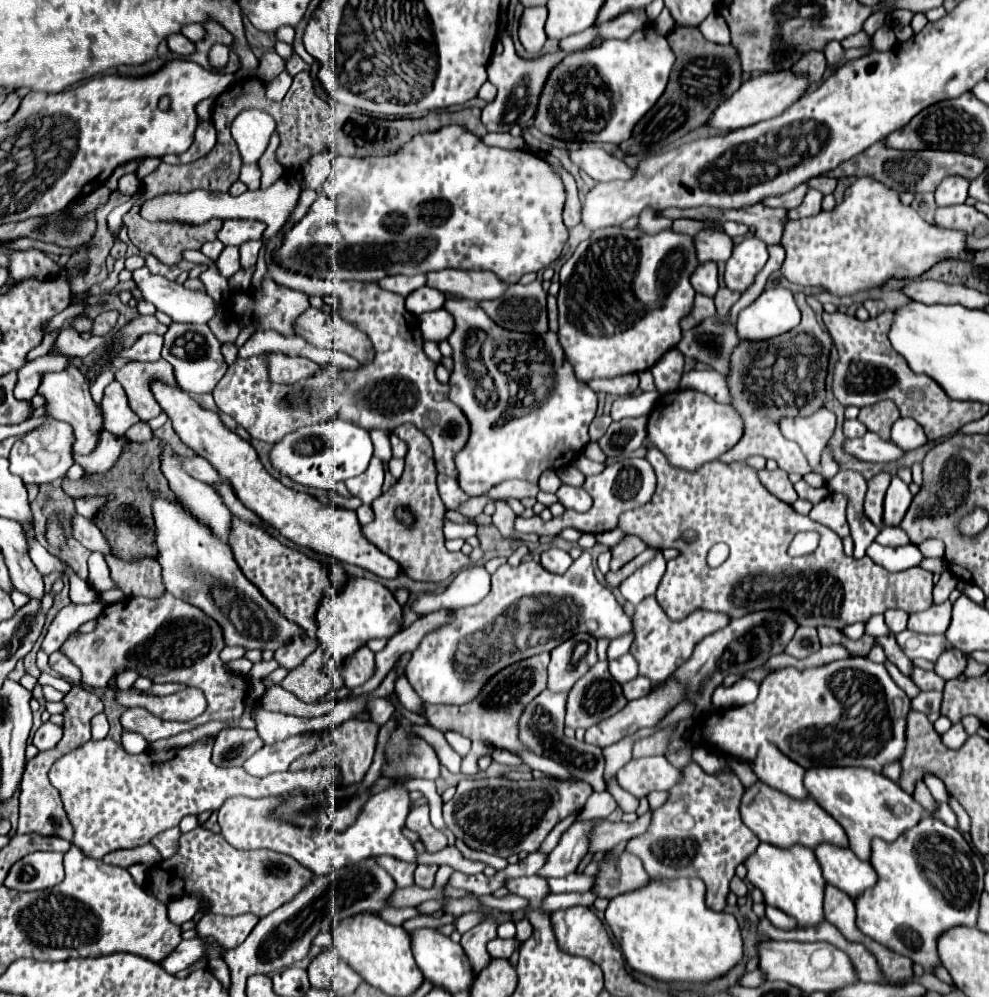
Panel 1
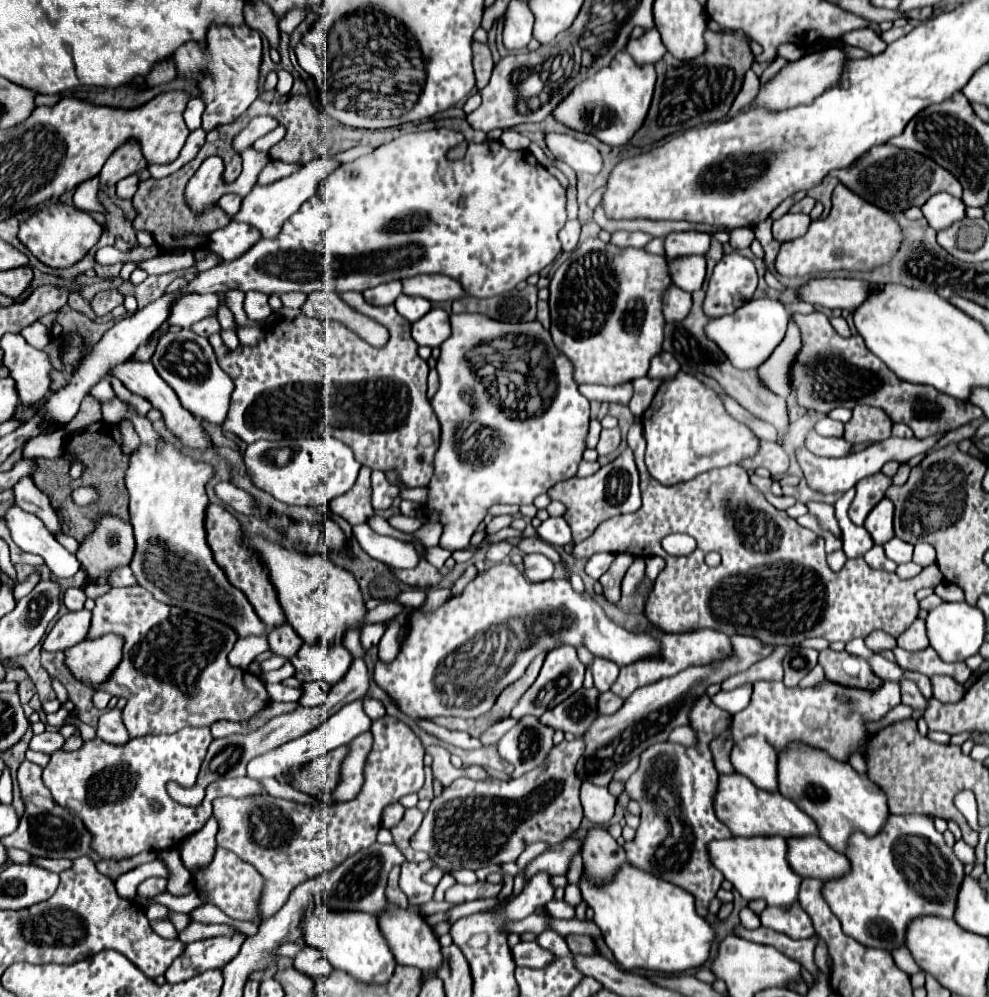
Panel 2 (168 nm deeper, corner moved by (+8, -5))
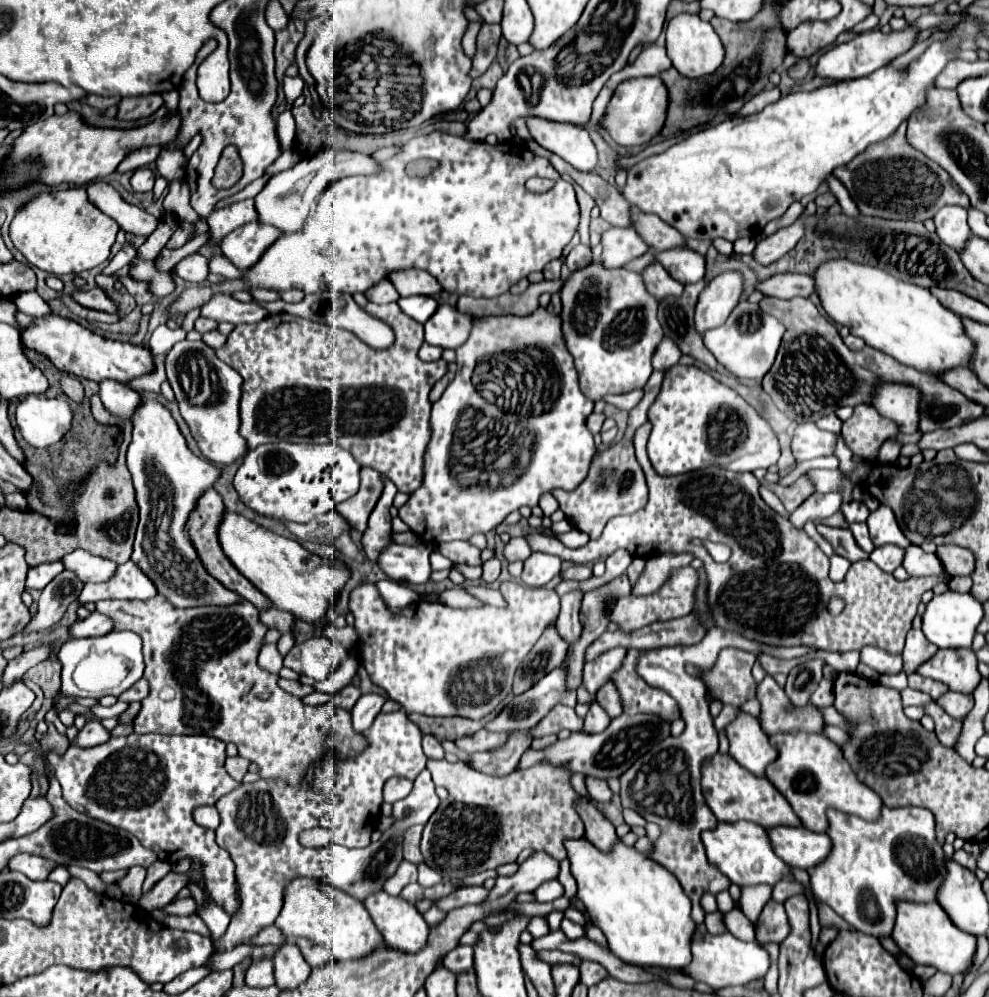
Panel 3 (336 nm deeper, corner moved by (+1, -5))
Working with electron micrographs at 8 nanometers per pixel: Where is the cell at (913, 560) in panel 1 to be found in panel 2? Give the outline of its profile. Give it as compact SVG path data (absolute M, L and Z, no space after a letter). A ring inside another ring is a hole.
M875 545L873 549L869 549L867 553L865 553L865 557L863 557L873 569L885 569L885 571L895 571L895 563L893 561L889 561L887 557L885 557L885 551L881 551L881 545Z

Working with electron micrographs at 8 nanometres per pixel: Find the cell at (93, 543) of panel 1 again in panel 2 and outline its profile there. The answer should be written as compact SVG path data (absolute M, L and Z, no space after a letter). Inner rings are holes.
M31 477L21 479L21 483L17 483L17 487L13 489L13 493L15 493L15 503L17 503L23 511L37 515L37 517L45 523L45 527L47 527L49 531L53 531L53 533L55 533L55 531L61 531L61 523L57 521L59 517L57 517L55 509L51 507L47 495L41 493L41 491L35 487L35 483L31 481Z

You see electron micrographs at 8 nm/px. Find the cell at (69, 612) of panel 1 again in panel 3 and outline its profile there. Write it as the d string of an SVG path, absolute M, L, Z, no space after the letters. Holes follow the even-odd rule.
M94 611L86 619L74 621L70 625L68 633L70 633L72 639L78 639L78 637L98 637L98 635L106 635L110 629L112 629L112 621L108 621L106 615Z

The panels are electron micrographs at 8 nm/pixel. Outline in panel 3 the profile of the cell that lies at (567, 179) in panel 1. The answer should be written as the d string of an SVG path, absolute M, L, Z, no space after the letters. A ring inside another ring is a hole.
M578 243L572 247L572 251L566 257L566 265L570 271L576 271L576 267L586 267L586 263L592 263L592 249L584 243Z

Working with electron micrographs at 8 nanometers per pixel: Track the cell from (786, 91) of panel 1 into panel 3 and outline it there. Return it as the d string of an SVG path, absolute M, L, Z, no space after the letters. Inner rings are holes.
M910 25L906 29L902 29L902 31L892 31L890 35L884 35L882 31L860 33L860 35L856 35L856 39L824 51L820 55L820 59L818 59L818 63L816 63L814 77L830 79L830 81L846 81L846 79L866 77L866 75L874 73L876 69L888 65L892 59L896 59L904 51L908 51L914 45L914 41L916 41L916 33L918 31L912 29Z

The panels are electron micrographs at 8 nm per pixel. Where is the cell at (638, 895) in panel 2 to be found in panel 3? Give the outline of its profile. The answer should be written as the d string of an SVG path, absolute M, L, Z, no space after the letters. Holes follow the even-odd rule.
M572 839L566 843L570 871L578 883L578 899L586 905L588 915L596 927L600 927L608 939L608 947L620 955L626 963L642 965L642 967L664 967L664 969L684 969L692 961L692 937L696 931L696 923L690 915L692 901L680 887L678 879L670 875L656 861L638 853L634 847L626 847L622 841L616 843L612 853L596 851L592 843L586 839Z

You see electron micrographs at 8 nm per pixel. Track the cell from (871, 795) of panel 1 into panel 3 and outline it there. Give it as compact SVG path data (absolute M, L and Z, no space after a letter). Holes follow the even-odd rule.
M772 735L770 743L778 749L778 759L776 763L772 763L772 767L768 767L768 779L788 799L788 803L792 805L792 809L796 811L796 815L800 817L806 829L812 829L816 833L826 833L828 831L828 817L826 817L828 809L836 809L848 815L858 815L866 821L880 819L880 807L884 807L880 795L868 785L858 781L852 767L844 759L842 749L836 743L832 743L828 737L824 735L822 737L820 735Z

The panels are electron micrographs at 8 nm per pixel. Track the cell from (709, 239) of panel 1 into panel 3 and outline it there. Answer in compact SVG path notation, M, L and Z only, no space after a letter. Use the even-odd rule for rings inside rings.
M632 207L632 215L636 215L636 231L654 251L686 247L686 237L678 229L662 221L658 215L636 211L636 207Z

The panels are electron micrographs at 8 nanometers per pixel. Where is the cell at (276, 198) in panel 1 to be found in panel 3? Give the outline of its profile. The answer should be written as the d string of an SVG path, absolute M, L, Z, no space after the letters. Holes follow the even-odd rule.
M324 149L324 151L316 153L314 157L302 159L294 167L274 175L266 183L266 187L254 199L256 211L258 211L258 221L276 227L282 233L294 233L304 225L310 205L316 199L320 199L320 195L324 193L324 187L328 187L328 183L348 177L348 175L362 175L362 173L368 175L368 173L376 173L376 171L378 171L378 163L364 153Z

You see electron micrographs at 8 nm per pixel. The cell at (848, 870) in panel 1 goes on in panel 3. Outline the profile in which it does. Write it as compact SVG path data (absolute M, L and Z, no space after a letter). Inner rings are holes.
M776 827L776 831L768 831L768 835L772 835L772 843L776 843L776 855L790 867L816 867L832 851L832 839L828 835L814 833L806 827Z

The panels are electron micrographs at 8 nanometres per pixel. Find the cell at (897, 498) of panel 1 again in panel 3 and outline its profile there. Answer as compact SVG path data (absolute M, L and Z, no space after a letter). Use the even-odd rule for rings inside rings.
M880 505L876 511L872 511L866 525L870 529L870 537L872 537L876 547L882 547L882 545L888 545L888 543L898 545L898 547L910 545L910 541L904 537L904 533L898 527L894 511L886 505Z

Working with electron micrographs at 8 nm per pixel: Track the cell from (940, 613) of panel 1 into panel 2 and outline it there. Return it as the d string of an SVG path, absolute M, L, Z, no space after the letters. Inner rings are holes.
M921 619L913 621L911 627L897 637L897 645L905 651L921 651L929 647L929 639L925 635L925 621Z

